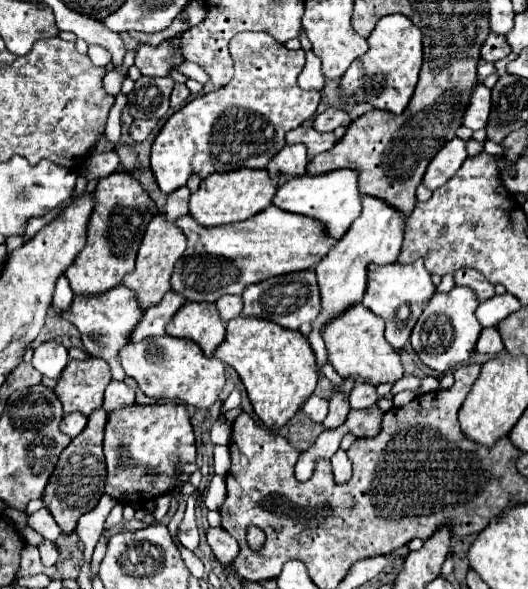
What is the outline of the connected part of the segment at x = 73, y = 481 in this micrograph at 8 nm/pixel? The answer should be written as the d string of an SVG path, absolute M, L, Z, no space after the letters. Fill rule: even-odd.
M102 408L94 410L88 416L88 426L78 434L66 450L62 450L60 460L48 480L46 492L42 496L44 506L50 510L54 516L56 524L62 528L62 532L70 534L74 532L78 518L84 516L86 512L94 510L98 500L102 498L104 490L104 478L106 478L106 464L104 464L104 454L102 454L102 436L104 436L104 424L106 424L106 412Z

